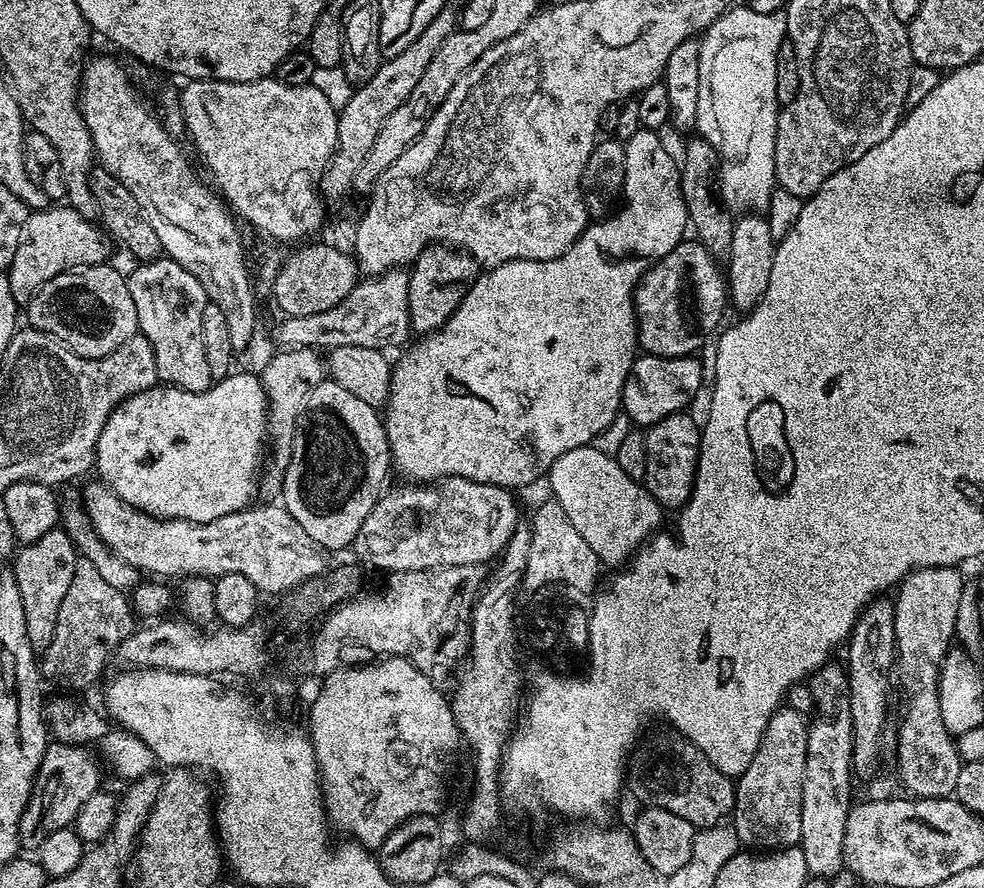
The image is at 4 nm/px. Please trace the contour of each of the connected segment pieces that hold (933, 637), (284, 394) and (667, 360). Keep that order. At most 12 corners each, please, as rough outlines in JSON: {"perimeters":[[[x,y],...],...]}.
{"perimeters":[[[913,569],[894,596],[904,698],[898,776],[953,795],[963,761],[942,721],[940,666],[966,584]],[[314,348],[280,350],[259,369],[270,456],[258,488],[276,498],[308,395],[326,379]],[[637,355],[623,415],[651,426],[706,380],[695,355]]]}

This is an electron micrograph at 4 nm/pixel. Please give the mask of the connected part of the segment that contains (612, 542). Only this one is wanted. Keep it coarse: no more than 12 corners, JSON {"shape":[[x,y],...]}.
{"shape":[[595,445],[546,482],[605,565],[661,527],[663,507]]}

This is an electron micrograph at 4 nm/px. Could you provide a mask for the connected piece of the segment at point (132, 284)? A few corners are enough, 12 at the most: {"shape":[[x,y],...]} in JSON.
{"shape":[[167,258],[126,279],[157,381],[205,392],[202,282]]}

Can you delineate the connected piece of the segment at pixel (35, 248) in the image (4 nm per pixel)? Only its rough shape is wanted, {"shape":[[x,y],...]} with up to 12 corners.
{"shape":[[71,206],[29,211],[7,271],[27,306],[50,278],[109,259]]}

